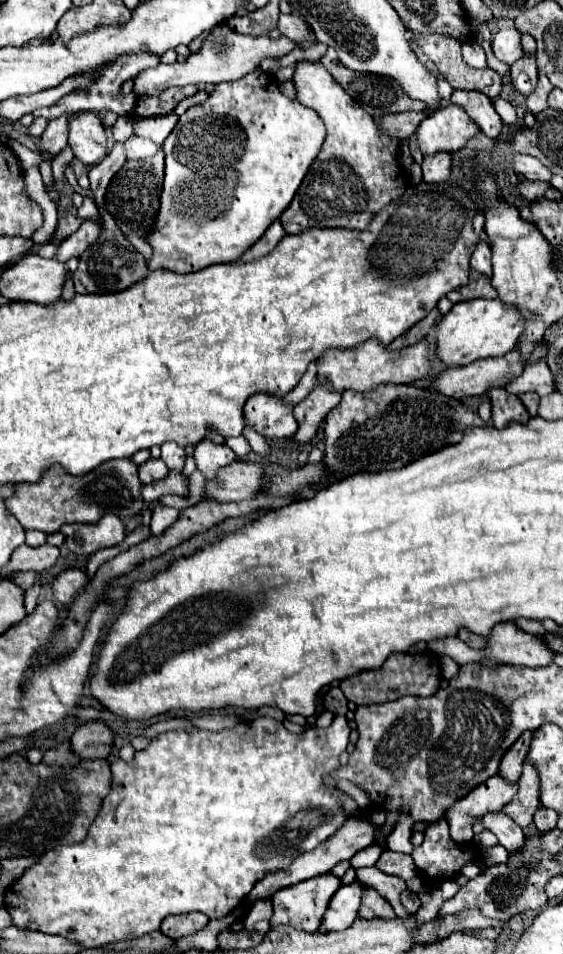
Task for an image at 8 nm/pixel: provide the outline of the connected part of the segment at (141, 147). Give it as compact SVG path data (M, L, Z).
M130 136L124 142L124 154L128 160L146 160L146 158L154 156L158 150L160 150L160 146L156 146L152 140L140 138L140 136Z

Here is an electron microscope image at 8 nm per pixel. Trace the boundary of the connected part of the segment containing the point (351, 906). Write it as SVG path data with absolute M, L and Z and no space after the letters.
M360 882L342 884L330 900L326 918L322 918L322 926L318 930L346 930L358 918L362 890L364 886Z

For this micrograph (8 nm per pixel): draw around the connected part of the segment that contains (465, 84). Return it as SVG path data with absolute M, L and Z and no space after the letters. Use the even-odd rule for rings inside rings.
M418 34L414 42L422 46L424 54L438 66L452 88L478 90L486 96L498 96L502 90L502 76L490 68L472 70L462 62L462 44L440 34Z

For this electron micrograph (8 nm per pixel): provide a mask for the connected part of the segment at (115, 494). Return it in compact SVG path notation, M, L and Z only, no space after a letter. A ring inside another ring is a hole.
M132 458L104 462L84 476L72 476L56 464L40 478L40 482L18 484L16 494L6 498L6 508L18 518L24 530L40 530L50 534L58 532L62 524L96 522L106 512L114 512L120 518L140 514L144 508L140 486L138 466L132 462Z

